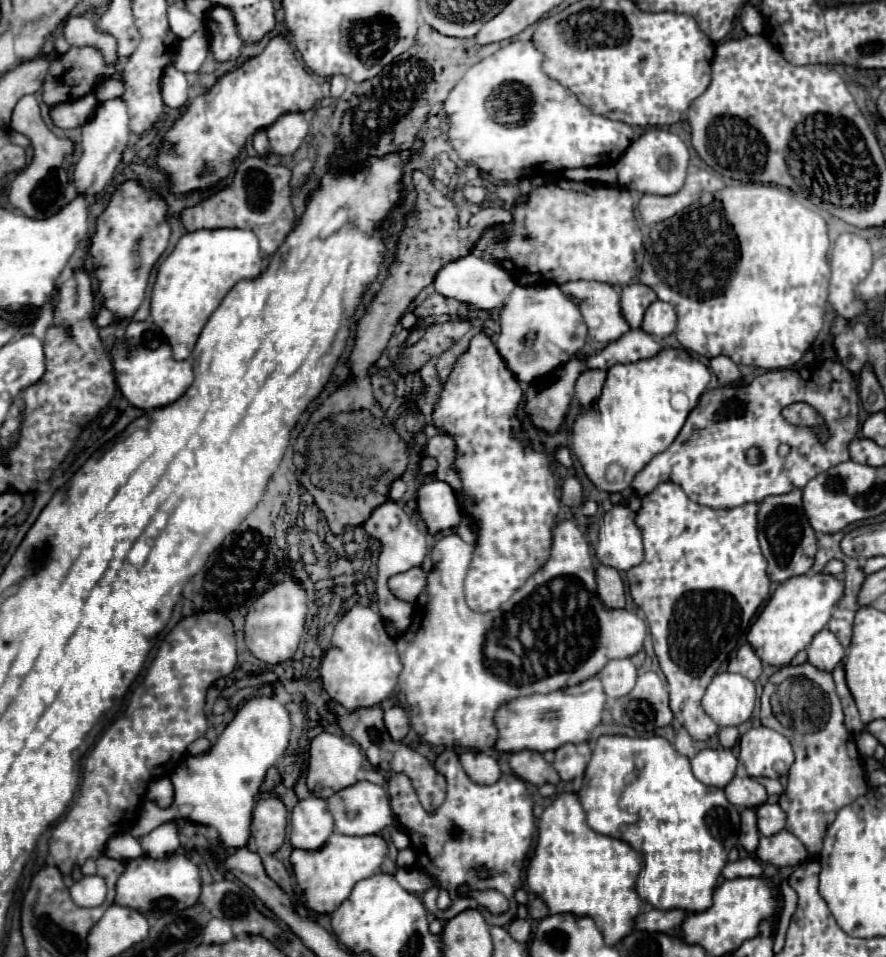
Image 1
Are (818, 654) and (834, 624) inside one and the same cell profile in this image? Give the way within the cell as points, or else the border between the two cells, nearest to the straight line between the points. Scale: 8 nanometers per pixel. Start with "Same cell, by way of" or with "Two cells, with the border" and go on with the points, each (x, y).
Two cells, with the border (826, 628), (829, 628), (838, 637), (838, 640), (841, 642), (841, 645), (846, 650)

